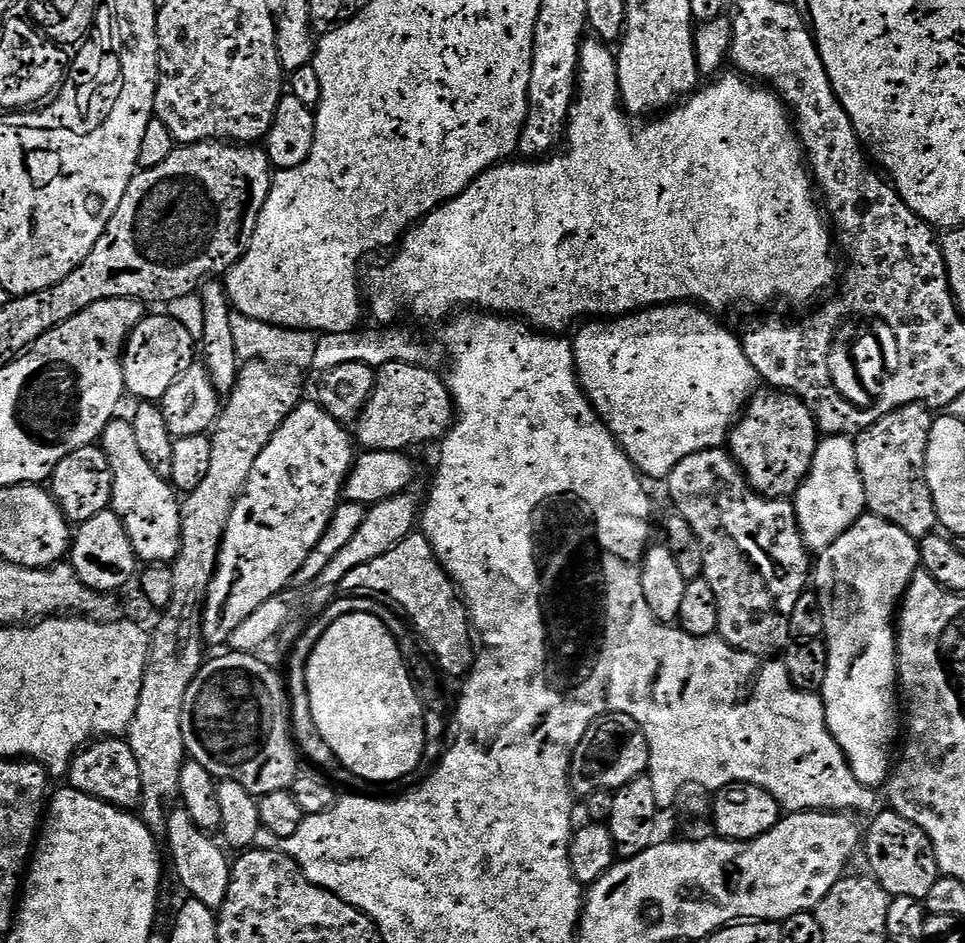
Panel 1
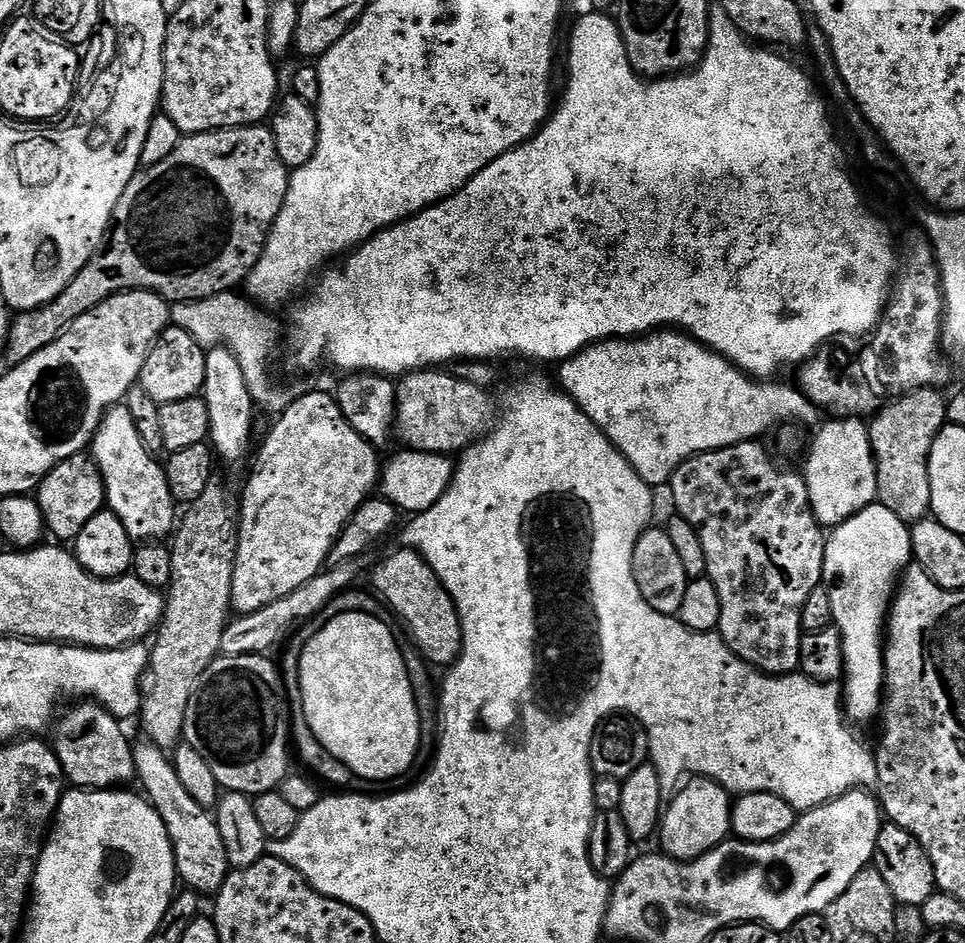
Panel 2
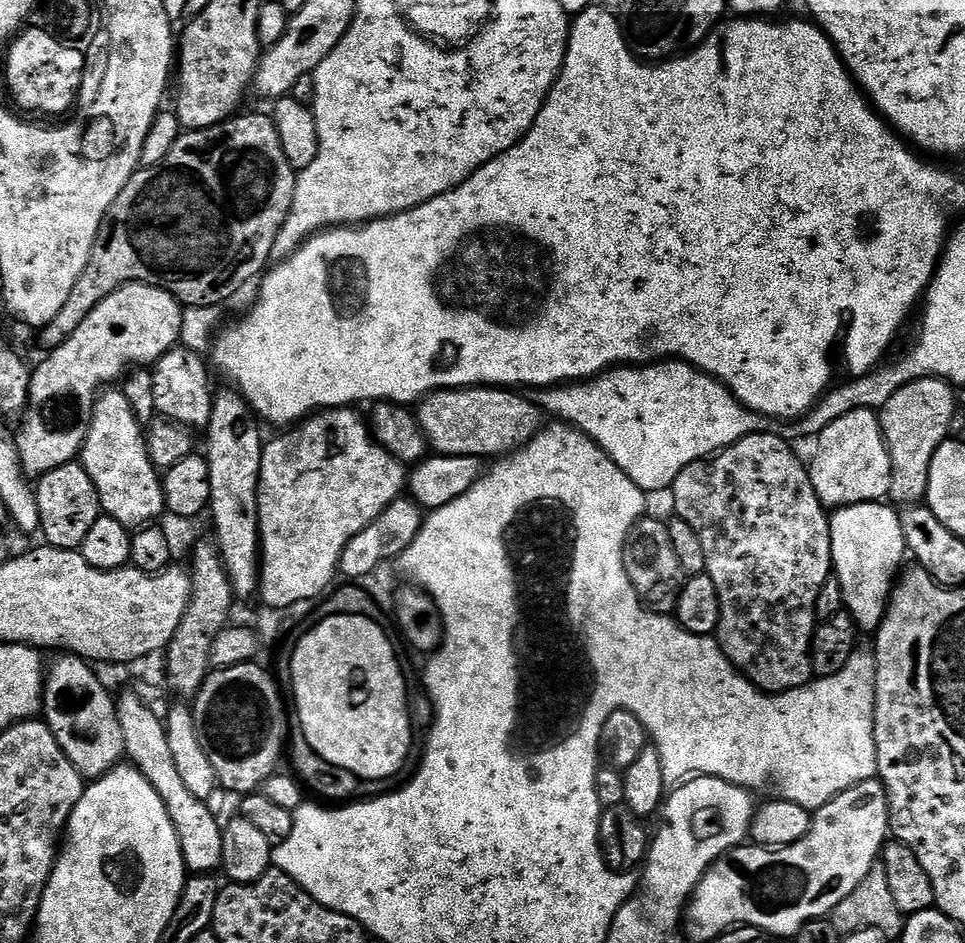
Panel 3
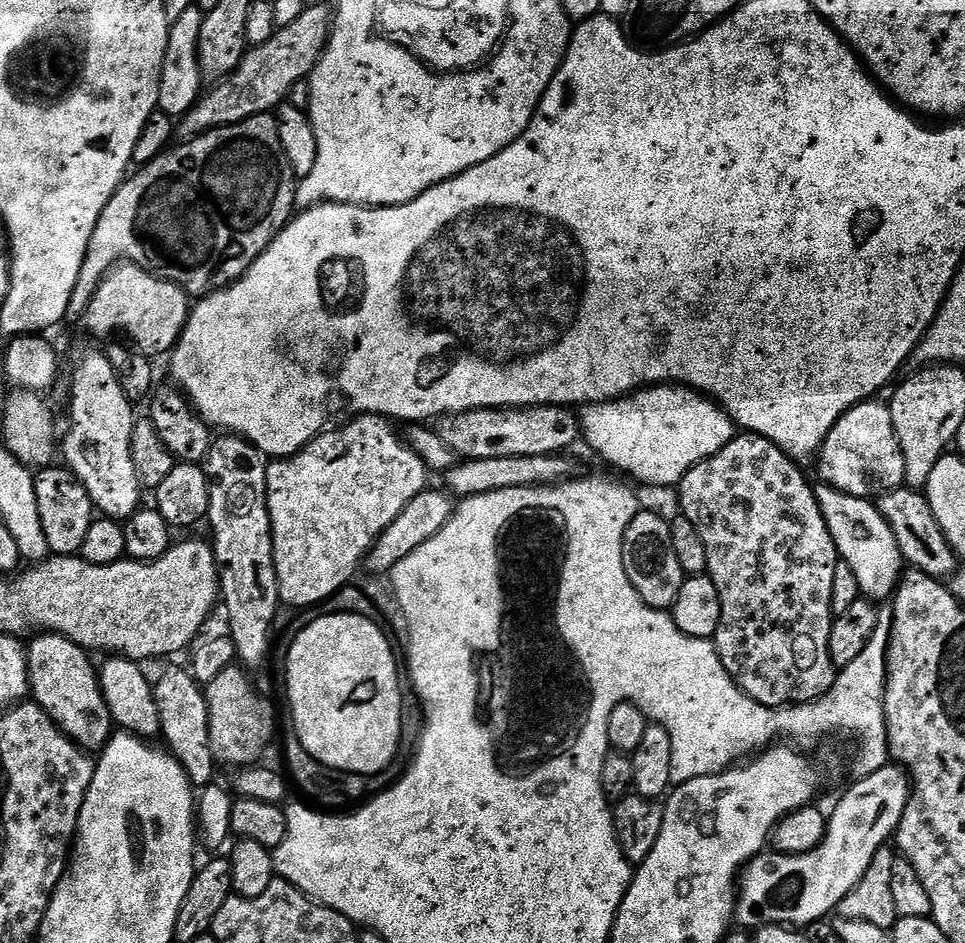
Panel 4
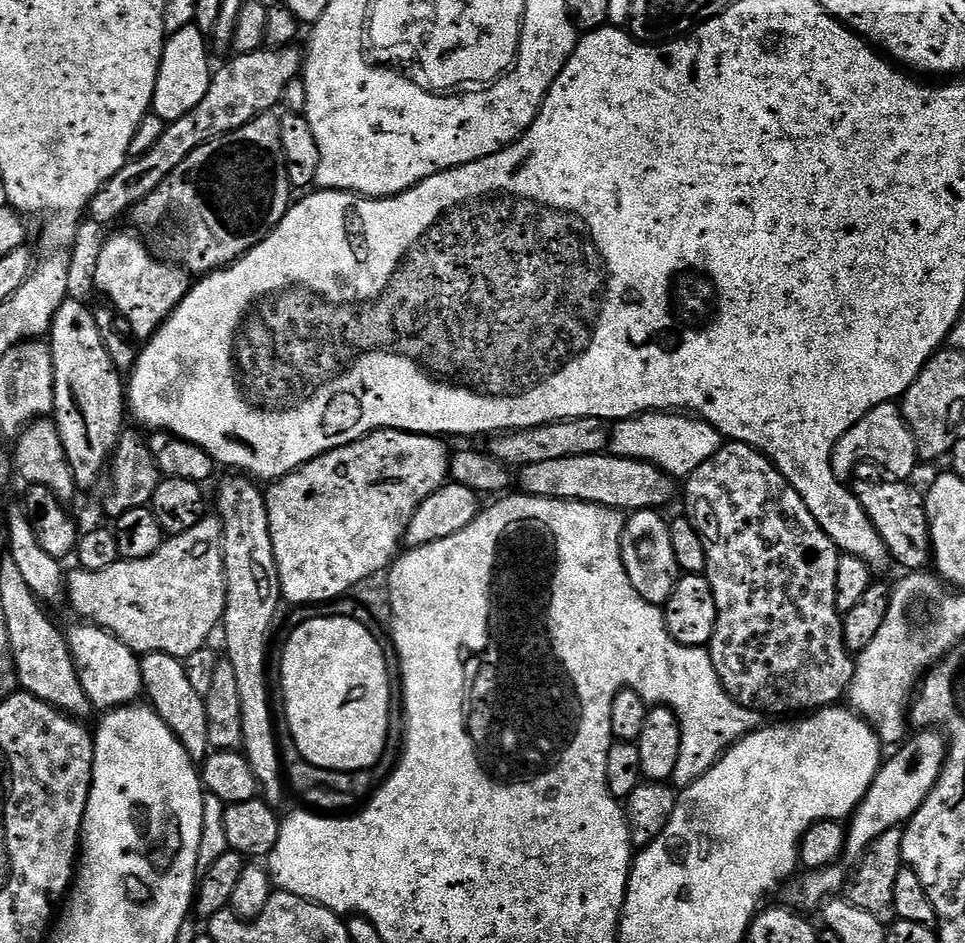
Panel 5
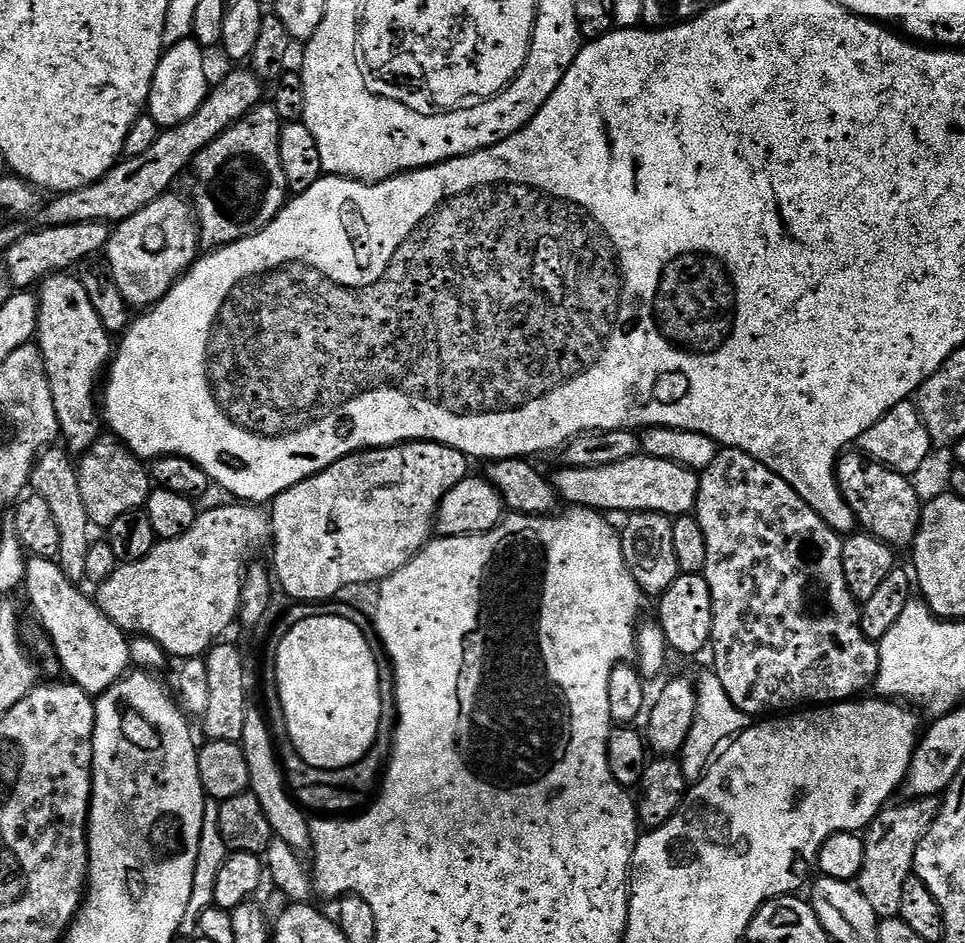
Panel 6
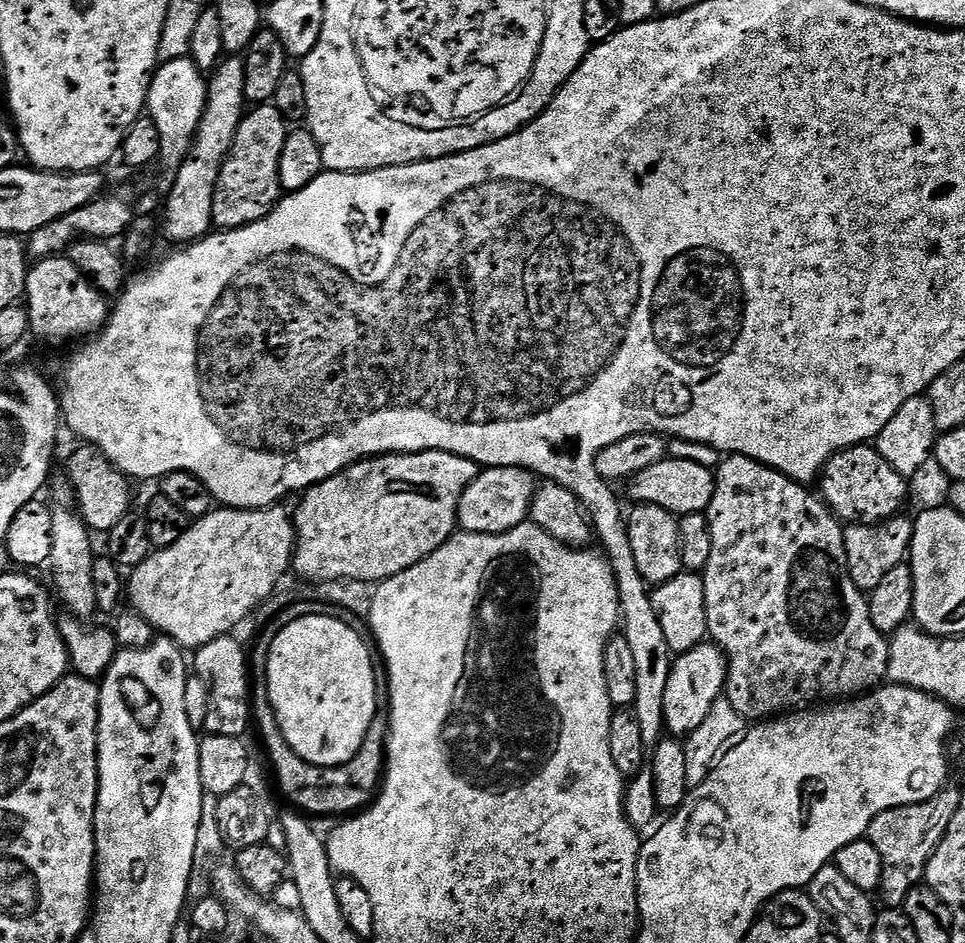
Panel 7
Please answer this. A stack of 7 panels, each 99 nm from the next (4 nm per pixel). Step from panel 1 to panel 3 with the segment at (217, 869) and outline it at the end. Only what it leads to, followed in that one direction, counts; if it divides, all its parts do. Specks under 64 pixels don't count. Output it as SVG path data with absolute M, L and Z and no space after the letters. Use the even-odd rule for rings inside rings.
M124 692L116 700L116 717L118 726L122 726L122 742L125 757L158 790L158 798L166 806L166 814L170 814L170 822L174 822L174 830L178 834L178 846L182 846L182 858L185 869L192 874L212 874L222 865L221 821L216 821L217 813L207 808L206 800L194 798L190 790L182 783L174 760L170 755L169 743L166 742L166 730L161 713L147 708L132 692Z

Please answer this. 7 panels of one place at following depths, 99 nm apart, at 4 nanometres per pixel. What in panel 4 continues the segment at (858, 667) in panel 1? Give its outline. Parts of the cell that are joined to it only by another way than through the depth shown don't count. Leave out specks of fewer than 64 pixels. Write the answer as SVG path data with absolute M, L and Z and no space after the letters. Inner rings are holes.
M825 483L819 487L815 489L816 501L832 535L839 559L848 564L850 570L854 570L854 578L858 578L861 597L873 602L887 601L895 593L906 568L905 558L894 538L894 530L890 530L886 518L882 518L879 507L873 501L871 504L871 499L839 492Z

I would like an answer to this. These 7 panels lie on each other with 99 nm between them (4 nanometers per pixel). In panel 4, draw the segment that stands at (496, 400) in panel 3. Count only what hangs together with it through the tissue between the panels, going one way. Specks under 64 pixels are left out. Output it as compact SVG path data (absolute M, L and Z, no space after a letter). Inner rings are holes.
M542 404L538 408L483 408L473 412L454 412L439 421L438 431L442 442L450 446L457 457L466 460L486 458L534 458L567 453L581 439L580 420L571 407Z

